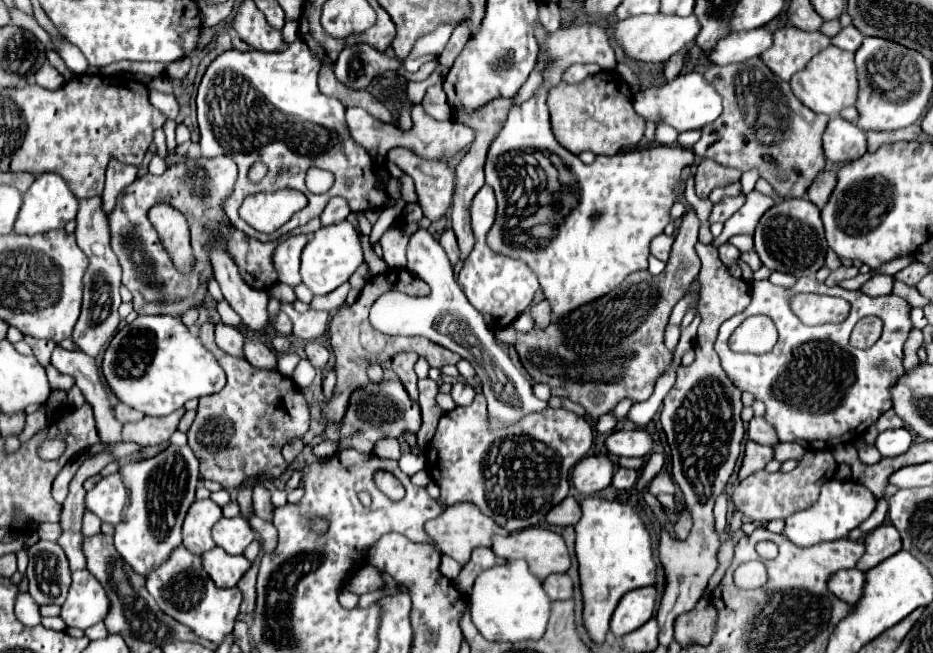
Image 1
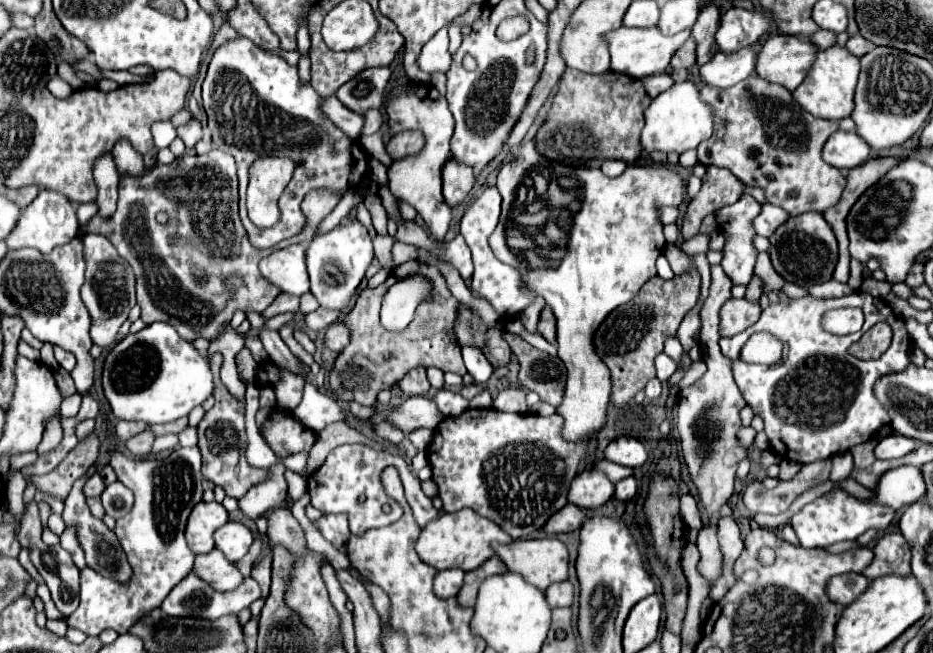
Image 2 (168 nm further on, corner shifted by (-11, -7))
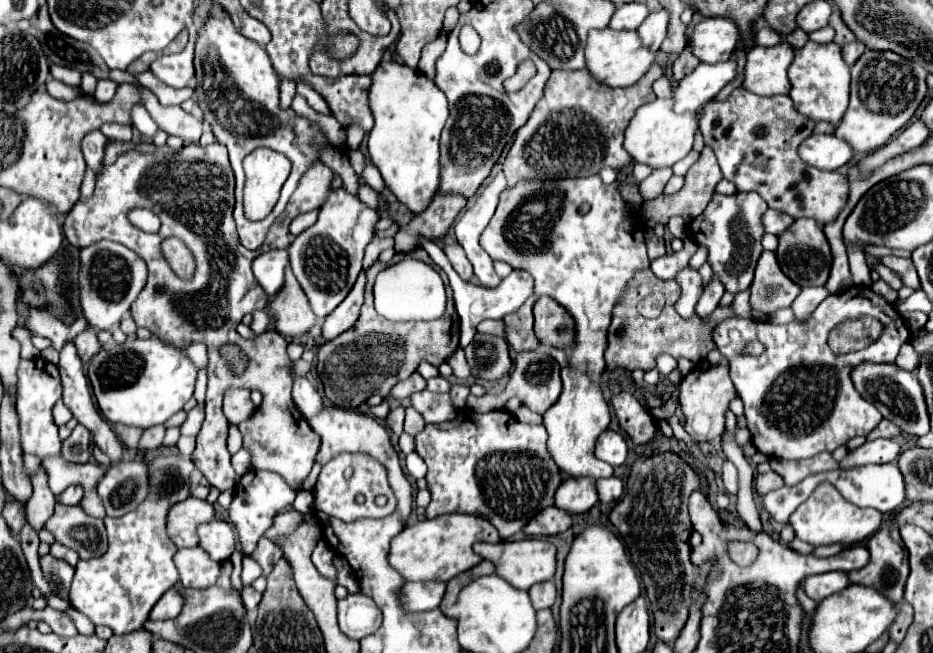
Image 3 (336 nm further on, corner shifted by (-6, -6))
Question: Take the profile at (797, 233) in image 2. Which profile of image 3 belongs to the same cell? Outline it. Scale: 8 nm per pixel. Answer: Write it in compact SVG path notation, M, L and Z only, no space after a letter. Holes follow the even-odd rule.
M798 218L780 238L780 246L776 250L778 254L778 262L782 272L796 282L798 286L824 286L830 274L830 266L832 266L832 254L830 254L830 246L826 242L826 236L822 232L822 228L814 222L814 220L806 220L806 218Z

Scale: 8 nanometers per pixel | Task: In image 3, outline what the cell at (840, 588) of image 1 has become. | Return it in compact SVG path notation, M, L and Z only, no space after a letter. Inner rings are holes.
M824 572L824 574L808 576L802 582L802 588L804 588L808 598L812 598L814 602L820 602L830 594L844 590L848 584L850 582L848 582L846 572Z

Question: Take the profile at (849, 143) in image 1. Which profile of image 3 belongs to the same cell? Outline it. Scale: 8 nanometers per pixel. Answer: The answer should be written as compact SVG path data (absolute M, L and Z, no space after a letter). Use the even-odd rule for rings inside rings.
M812 134L798 148L798 156L818 170L838 170L852 154L852 148L834 134Z

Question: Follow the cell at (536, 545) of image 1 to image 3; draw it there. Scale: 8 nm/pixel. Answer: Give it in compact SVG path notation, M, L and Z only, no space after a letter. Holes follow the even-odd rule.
M524 538L524 540L502 540L498 544L474 544L472 550L482 556L484 560L490 560L496 566L496 574L504 578L508 584L520 590L528 590L532 584L552 580L556 572L556 546L542 538Z

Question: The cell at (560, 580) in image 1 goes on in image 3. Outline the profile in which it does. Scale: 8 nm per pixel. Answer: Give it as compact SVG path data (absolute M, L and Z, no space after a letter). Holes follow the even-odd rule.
M550 580L550 582L540 582L540 584L534 584L534 586L528 590L528 594L530 594L532 606L534 606L536 610L540 610L540 608L550 608L550 606L554 604L554 600L556 600L556 586L554 586L552 580Z

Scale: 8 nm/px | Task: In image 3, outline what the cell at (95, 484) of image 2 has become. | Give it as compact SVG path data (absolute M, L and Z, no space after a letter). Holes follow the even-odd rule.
M70 486L66 488L62 494L56 496L56 502L60 504L68 504L68 506L74 506L74 504L80 504L82 500L82 490L78 486Z

